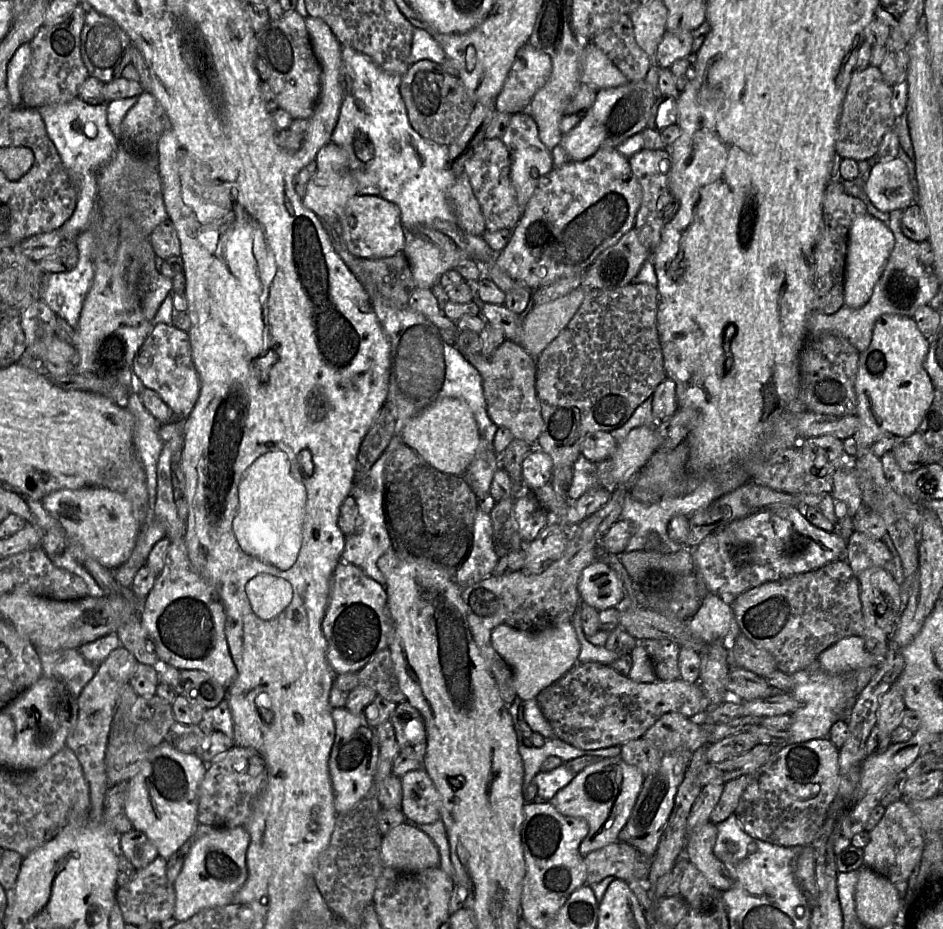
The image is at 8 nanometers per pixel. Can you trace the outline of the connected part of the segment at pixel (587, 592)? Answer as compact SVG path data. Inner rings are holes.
M600 559L582 571L578 590L582 603L598 611L618 607L625 599L621 578Z

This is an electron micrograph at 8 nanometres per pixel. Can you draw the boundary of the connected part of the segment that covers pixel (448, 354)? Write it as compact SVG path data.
M371 297L371 303L390 345L390 376L387 404L393 405L396 417L395 436L400 436L406 424L444 398L460 398L471 408L481 436L481 443L473 461L463 475L476 497L480 500L490 494L490 486L496 470L500 467L499 457L494 451L494 437L498 426L491 420L483 393L482 377L476 367L454 345L447 344L440 329L424 315L409 307L395 308L383 297Z

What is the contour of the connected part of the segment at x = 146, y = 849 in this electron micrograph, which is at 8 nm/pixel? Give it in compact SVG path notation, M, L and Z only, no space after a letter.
M132 829L117 836L118 851L127 858L136 870L146 867L159 855L157 848L140 831Z

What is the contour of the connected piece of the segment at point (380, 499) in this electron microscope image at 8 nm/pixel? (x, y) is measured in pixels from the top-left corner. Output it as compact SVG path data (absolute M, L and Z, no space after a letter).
M386 450L372 465L367 476L364 479L354 482L350 496L354 498L358 506L362 518L362 527L360 533L346 535L345 547L341 556L342 562L348 562L358 566L366 575L378 581L384 587L386 579L378 568L377 561L382 555L393 548L389 534L388 520L385 514L385 498L383 493L385 464Z

